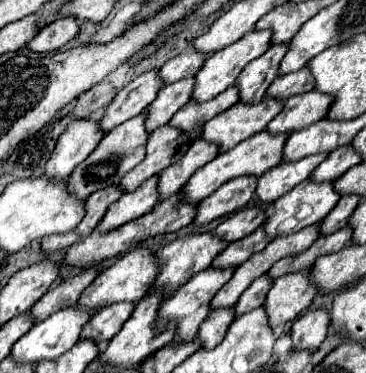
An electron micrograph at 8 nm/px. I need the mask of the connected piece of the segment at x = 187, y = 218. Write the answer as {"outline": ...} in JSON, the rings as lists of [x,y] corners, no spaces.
{"outline":[[[172,194],[168,200],[162,200],[160,204],[156,204],[156,208],[144,216],[140,216],[138,220],[132,220],[128,224],[124,224],[124,228],[116,228],[108,234],[100,234],[98,230],[94,230],[86,240],[82,240],[80,244],[74,244],[68,248],[66,256],[64,256],[64,264],[72,266],[72,268],[88,268],[88,266],[98,266],[108,258],[116,258],[120,254],[130,252],[134,246],[138,246],[142,240],[150,238],[150,236],[158,236],[158,234],[168,234],[168,232],[178,232],[180,228],[188,226],[194,220],[196,214],[196,206],[192,204],[180,204],[178,200],[180,194]]]}

